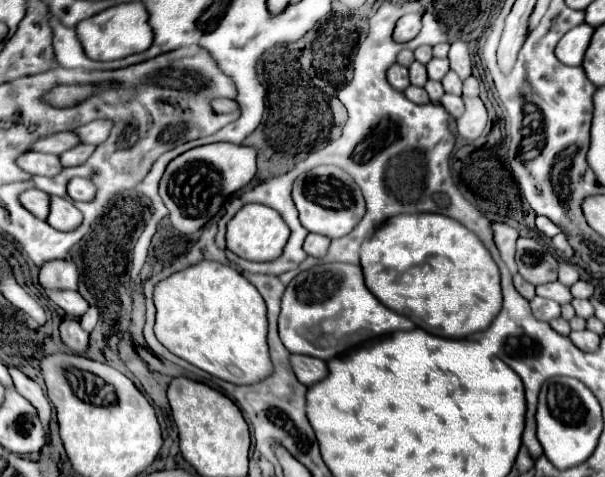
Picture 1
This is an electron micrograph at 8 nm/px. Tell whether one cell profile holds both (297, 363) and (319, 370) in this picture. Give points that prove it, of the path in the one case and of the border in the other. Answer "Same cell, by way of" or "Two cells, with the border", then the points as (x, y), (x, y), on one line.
Same cell, by way of (314, 369)

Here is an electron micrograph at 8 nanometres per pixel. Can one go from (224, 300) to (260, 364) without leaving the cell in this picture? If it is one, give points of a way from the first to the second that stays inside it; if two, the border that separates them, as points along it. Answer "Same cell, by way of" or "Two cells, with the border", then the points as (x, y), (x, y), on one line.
Same cell, by way of (246, 342)

